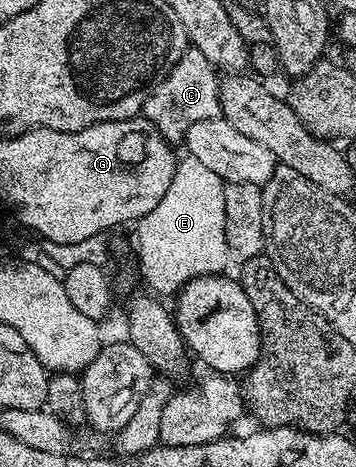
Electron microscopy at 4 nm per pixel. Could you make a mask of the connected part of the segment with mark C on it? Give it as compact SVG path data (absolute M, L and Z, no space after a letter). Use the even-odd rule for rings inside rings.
M189 47L189 55L185 55L185 59L180 59L175 66L177 71L164 77L148 93L147 100L143 102L142 116L168 141L175 139L179 143L184 140L190 127L195 123L213 120L222 114L222 101L219 98L221 81L219 77L215 78L216 66L211 65L209 59L194 47ZM191 55L197 55L199 59L191 61L189 65L187 59ZM197 61L201 63L197 65Z

